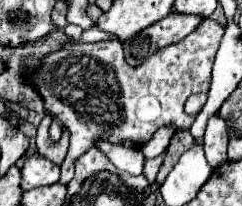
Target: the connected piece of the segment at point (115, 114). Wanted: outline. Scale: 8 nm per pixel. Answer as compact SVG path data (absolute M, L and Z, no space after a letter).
M207 18L195 32L183 38L183 42L155 52L137 68L125 62L123 44L119 44L119 40L105 40L65 46L45 56L37 70L27 70L23 76L39 90L39 96L43 96L45 112L63 122L71 132L69 154L61 166L59 184L67 186L73 180L75 158L87 152L97 138L105 138L113 144L121 144L123 140L145 144L165 124L189 130L196 115L184 112L185 100L191 94L207 92L211 84L211 64L223 32L225 28L221 24Z

